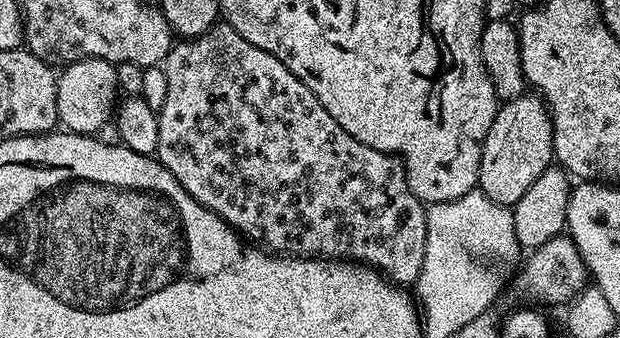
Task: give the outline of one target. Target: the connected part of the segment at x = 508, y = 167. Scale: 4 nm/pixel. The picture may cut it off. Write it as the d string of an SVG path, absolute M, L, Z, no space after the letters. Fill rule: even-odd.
M525 95L503 102L497 108L494 123L490 123L490 131L486 131L486 139L482 143L480 192L494 199L494 203L514 207L518 199L530 191L534 179L553 164L553 143L552 117L548 114L547 104L539 96Z

